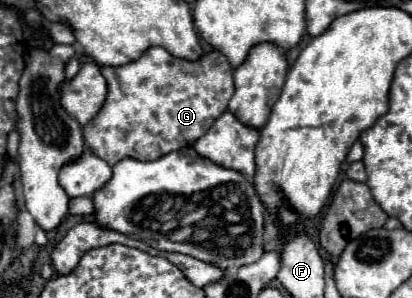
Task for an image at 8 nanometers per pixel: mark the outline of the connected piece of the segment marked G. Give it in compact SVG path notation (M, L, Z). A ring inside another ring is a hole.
M153 46L139 60L117 68L101 68L101 74L107 80L109 94L99 114L83 128L83 138L93 154L103 158L109 166L115 166L123 158L155 160L169 152L193 146L195 140L211 128L215 118L227 110L233 96L233 68L217 50L201 56L197 62L189 62L171 56L165 48Z

